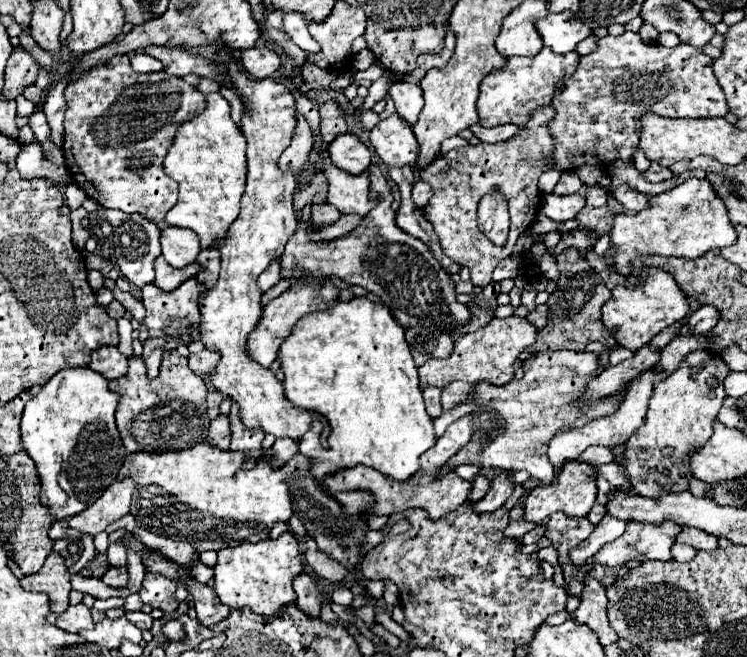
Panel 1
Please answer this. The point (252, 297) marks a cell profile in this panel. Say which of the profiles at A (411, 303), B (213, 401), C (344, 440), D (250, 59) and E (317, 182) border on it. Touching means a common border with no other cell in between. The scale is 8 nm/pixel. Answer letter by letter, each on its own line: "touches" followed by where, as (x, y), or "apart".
A: touches (287, 240)
B: touches (218, 391)
C: touches (290, 400)
D: touches (253, 77)
E: touches (292, 200)

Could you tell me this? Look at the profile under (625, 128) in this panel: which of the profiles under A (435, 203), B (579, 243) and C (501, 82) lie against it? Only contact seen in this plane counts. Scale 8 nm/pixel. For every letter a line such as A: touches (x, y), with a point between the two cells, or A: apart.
A: touches (548, 129)
B: apart
C: touches (565, 77)

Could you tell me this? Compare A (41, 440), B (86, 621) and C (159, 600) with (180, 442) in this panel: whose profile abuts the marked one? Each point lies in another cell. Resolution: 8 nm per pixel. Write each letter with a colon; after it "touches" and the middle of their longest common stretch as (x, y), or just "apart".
A: touches (114, 417)
B: apart
C: apart

